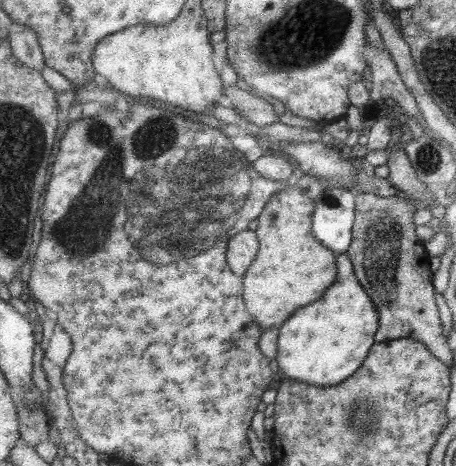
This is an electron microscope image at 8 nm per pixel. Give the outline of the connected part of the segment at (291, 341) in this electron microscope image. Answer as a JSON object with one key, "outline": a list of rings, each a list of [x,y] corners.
{"outline":[[[339,254],[335,260],[337,260],[337,280],[334,285],[326,290],[323,298],[311,302],[301,310],[295,310],[295,314],[291,314],[291,318],[287,318],[287,322],[279,328],[279,344],[277,344],[277,354],[273,360],[277,363],[280,378],[283,376],[315,386],[333,387],[343,382],[345,378],[349,378],[361,366],[369,348],[375,344],[374,335],[378,331],[378,309],[374,307],[370,296],[365,294],[365,290],[355,279],[353,264],[347,254]]]}

